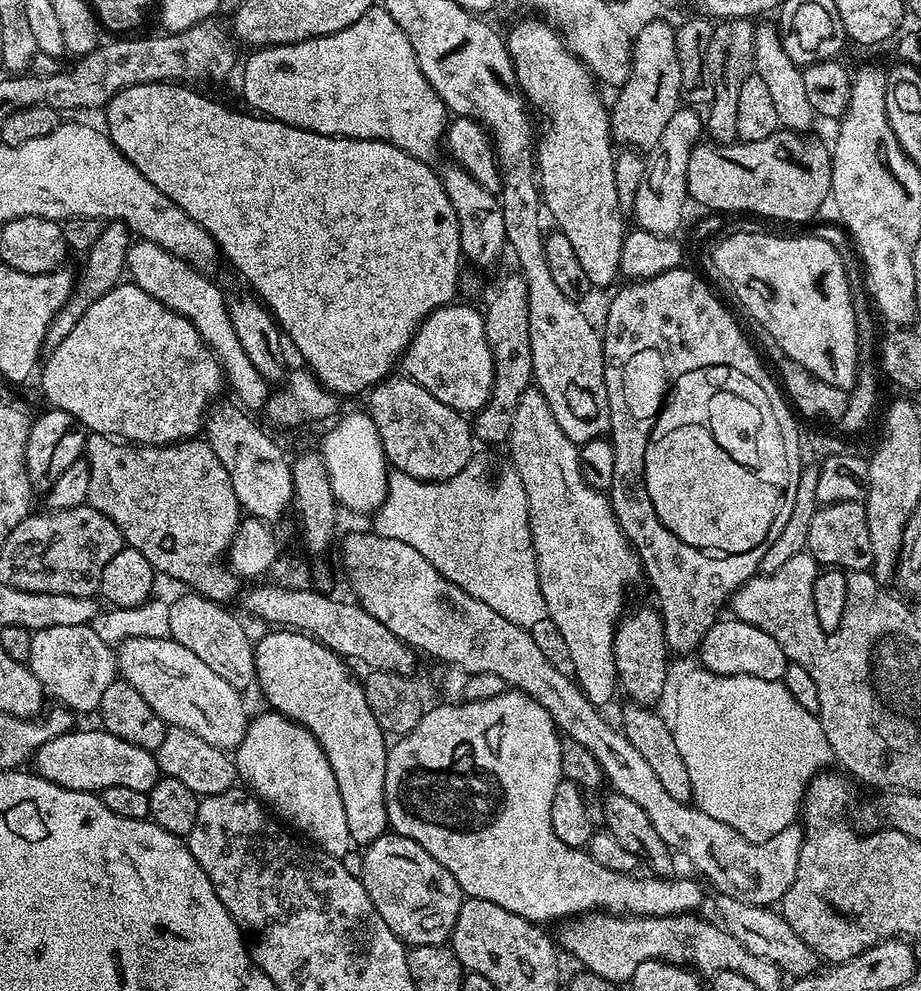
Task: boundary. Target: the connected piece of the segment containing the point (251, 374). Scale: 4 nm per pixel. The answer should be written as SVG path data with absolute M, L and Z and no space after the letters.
M137 239L129 247L126 272L131 283L137 284L150 298L191 322L204 341L205 349L215 356L223 368L227 387L232 387L233 394L237 396L235 399L245 409L253 410L252 408L263 406L270 388L269 381L264 380L250 362L250 358L246 358L246 350L242 350L242 342L238 342L238 334L234 334L234 326L228 320L226 296L220 293L216 285L204 280L205 275L201 271L171 256L165 248L149 240Z

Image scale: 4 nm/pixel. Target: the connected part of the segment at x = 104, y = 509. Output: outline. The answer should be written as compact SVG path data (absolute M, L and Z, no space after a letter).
M93 432L85 439L82 449L89 464L89 494L87 503L98 509L124 538L129 548L138 550L146 562L160 575L189 584L193 593L217 602L228 599L239 590L241 581L222 557L227 553L240 527L242 509L230 486L230 474L218 462L218 454L203 438L177 440L174 444L141 446L135 442L121 442L119 439Z

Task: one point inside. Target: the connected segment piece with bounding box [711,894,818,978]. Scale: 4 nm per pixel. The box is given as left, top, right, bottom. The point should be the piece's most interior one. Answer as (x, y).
(765, 933)

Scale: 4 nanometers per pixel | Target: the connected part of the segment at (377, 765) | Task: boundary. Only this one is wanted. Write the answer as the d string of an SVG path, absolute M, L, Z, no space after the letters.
M268 630L268 633L260 641L258 639L255 641L254 651L256 653L256 680L258 681L258 688L260 684L261 694L268 699L267 707L273 712L279 712L288 716L295 724L305 728L322 746L326 758L330 762L330 770L334 770L334 779L338 782L338 794L342 794L342 810L346 814L346 826L350 830L350 838L353 845L367 846L374 843L379 836L383 836L390 828L388 811L386 810L386 762L388 761L389 745L387 743L384 744L386 734L380 729L378 722L374 722L374 714L370 714L370 706L366 706L366 694L364 693L363 683L359 679L355 680L352 677L352 672L348 669L351 667L345 663L337 652L330 651L325 644L320 644L312 637L305 636L299 630Z

